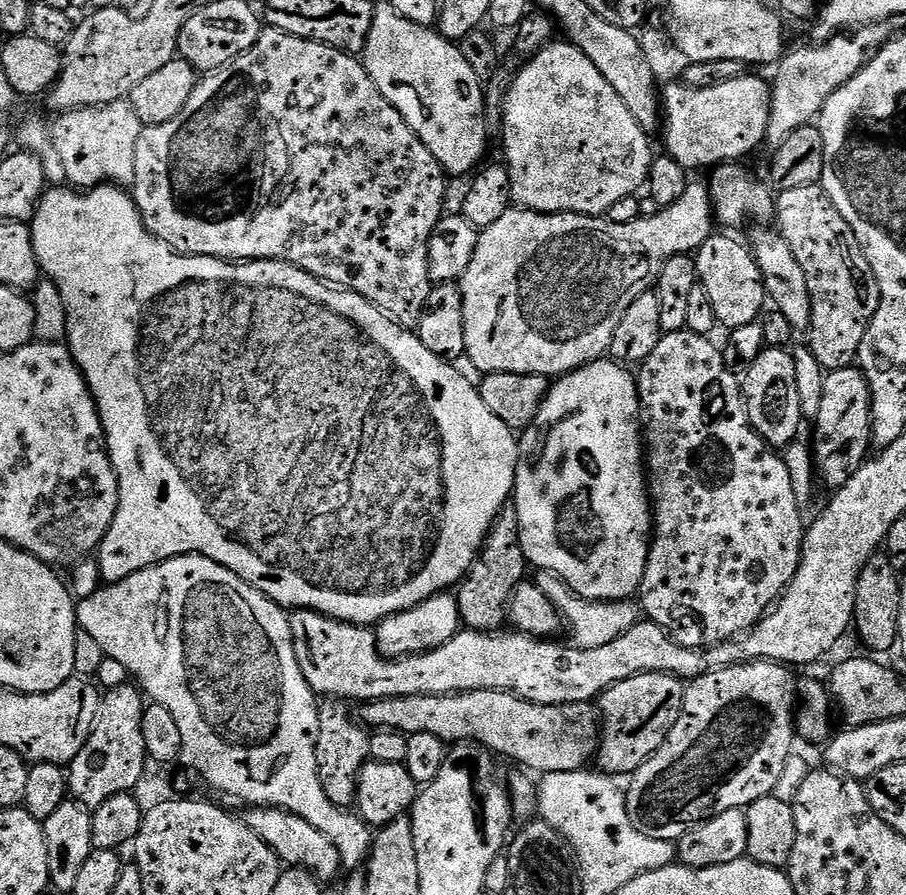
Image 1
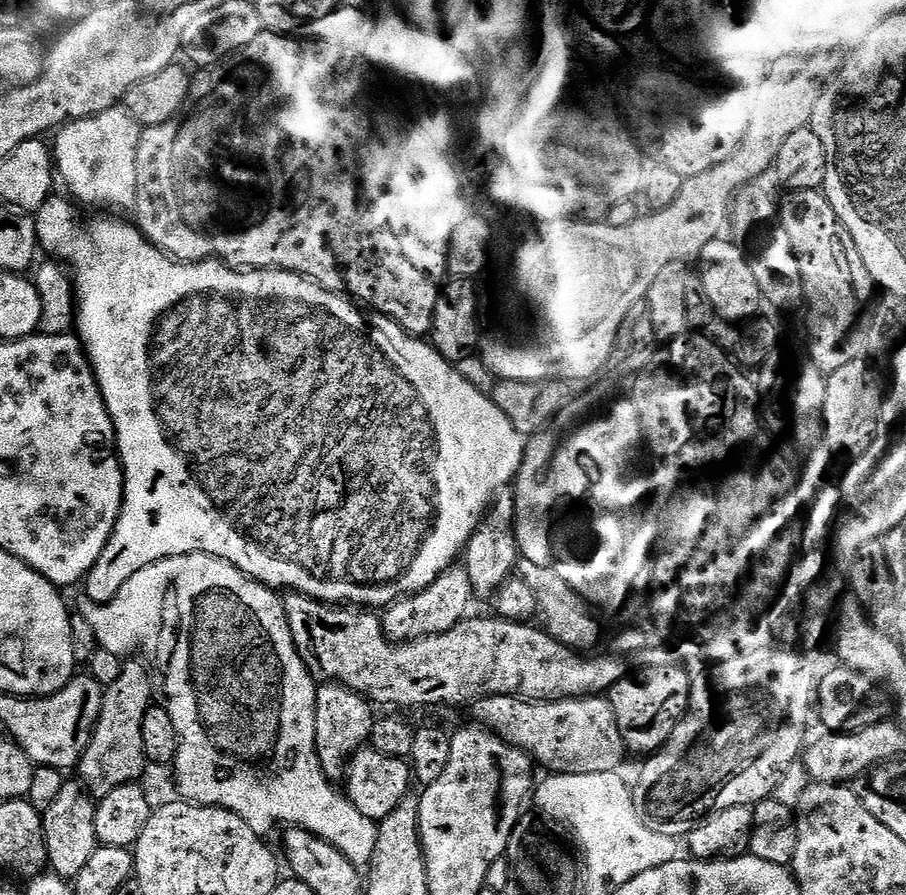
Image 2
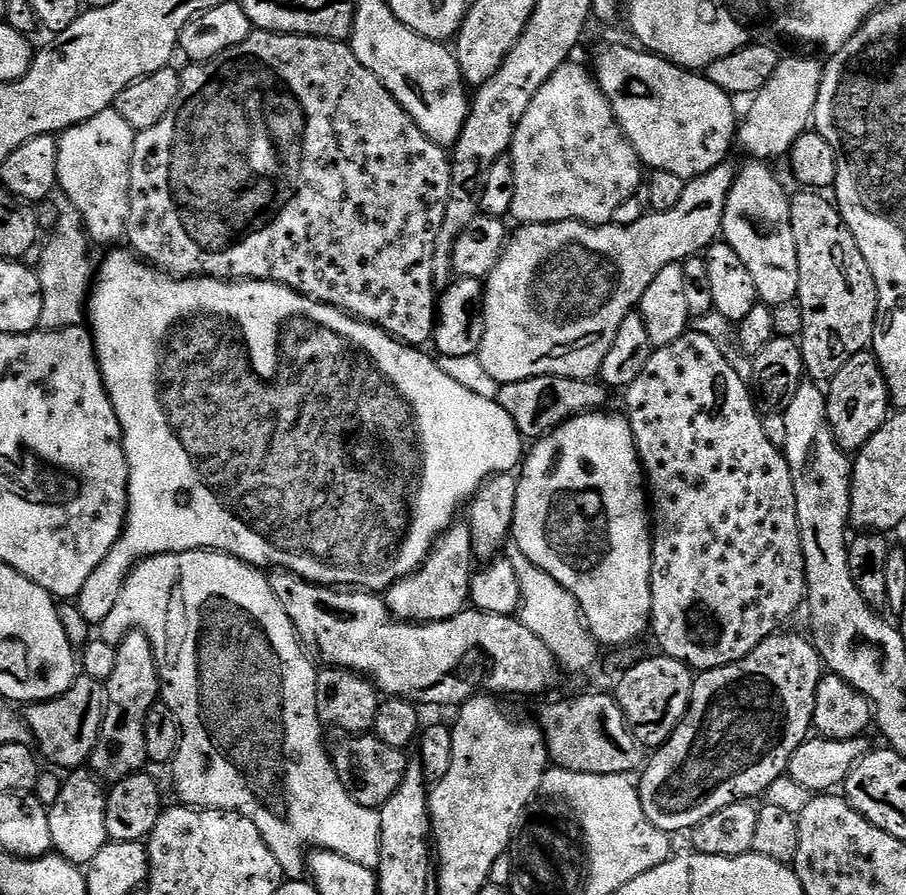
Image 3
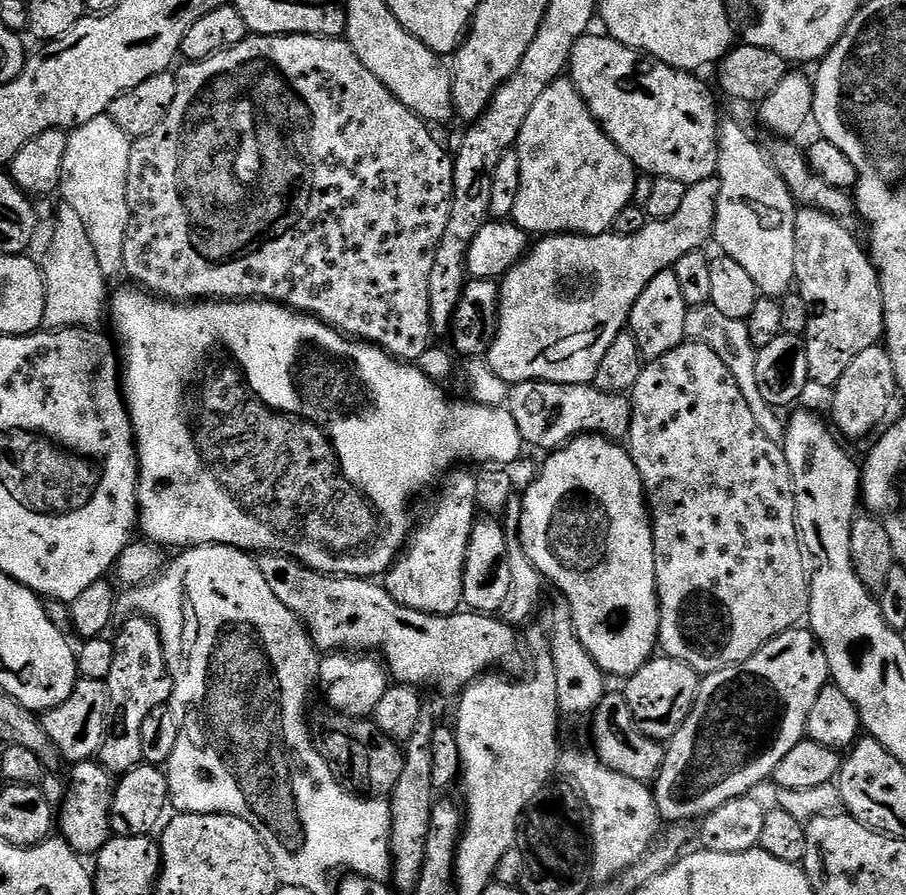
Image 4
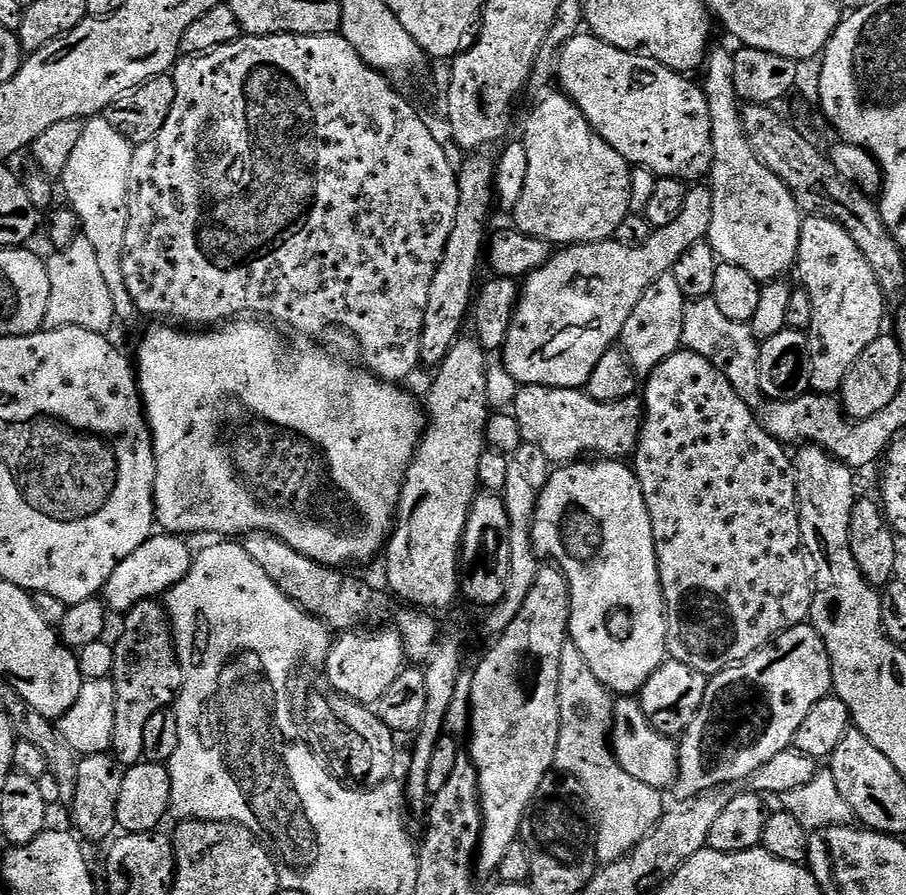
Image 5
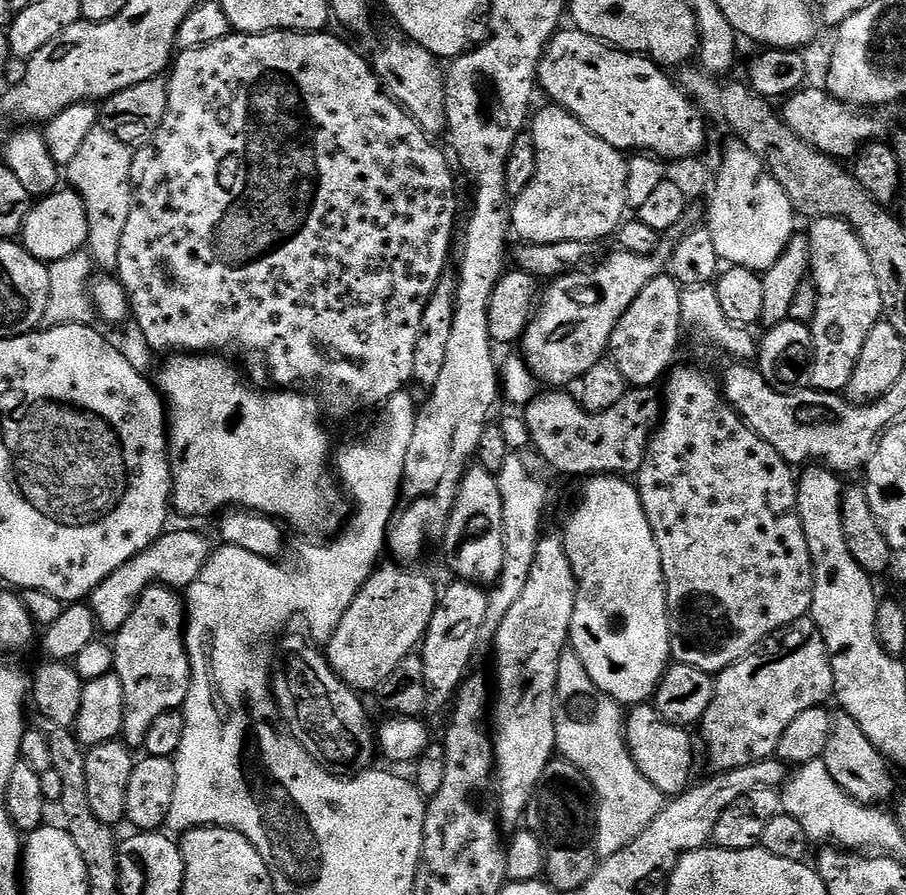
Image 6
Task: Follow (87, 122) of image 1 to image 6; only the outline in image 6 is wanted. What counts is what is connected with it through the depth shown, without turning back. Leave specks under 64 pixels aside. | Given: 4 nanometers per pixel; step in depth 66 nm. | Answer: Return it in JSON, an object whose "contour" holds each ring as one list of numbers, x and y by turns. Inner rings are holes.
{"contour":[[98,126,90,132,86,141,82,142,77,157,66,166,66,178,71,182,69,185,82,197,86,206,87,251,93,263,104,272,115,271,123,231,126,230,130,218,133,155,129,145,119,142,116,135]]}

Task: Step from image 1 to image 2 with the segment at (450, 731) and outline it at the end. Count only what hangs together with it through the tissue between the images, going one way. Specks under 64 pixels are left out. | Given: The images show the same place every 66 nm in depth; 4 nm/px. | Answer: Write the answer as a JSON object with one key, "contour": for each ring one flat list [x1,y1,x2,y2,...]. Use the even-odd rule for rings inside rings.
{"contour":[[603,695,571,700,522,700,518,696,481,696,471,705,471,719,505,742,528,753,552,774,615,772,626,749,612,703]]}

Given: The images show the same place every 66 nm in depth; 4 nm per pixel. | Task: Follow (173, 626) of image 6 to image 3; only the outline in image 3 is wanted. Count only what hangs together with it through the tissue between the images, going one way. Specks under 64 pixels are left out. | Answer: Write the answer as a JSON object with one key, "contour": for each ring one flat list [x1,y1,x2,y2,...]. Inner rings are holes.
{"contour":[[138,631,128,632,116,645,116,653,118,659,114,666,114,674,110,674,106,681,102,730,90,761,91,771,109,785,125,780,127,776,141,771,149,763,144,723,146,714,161,699,160,675,154,658,154,646,150,646,150,638]]}

